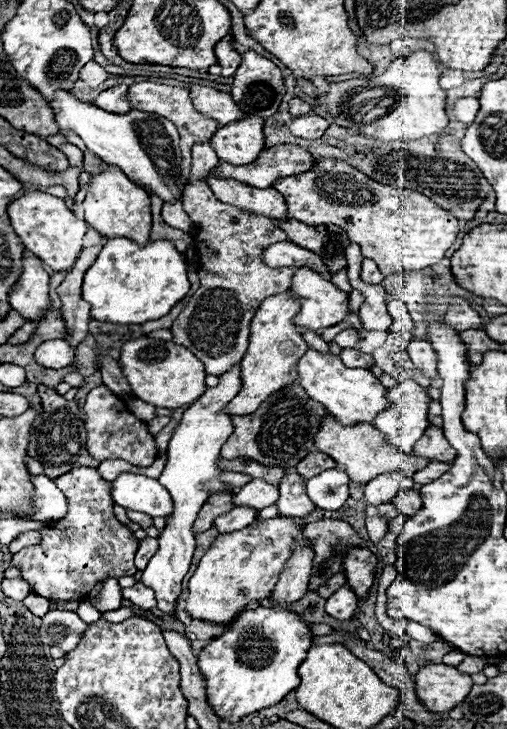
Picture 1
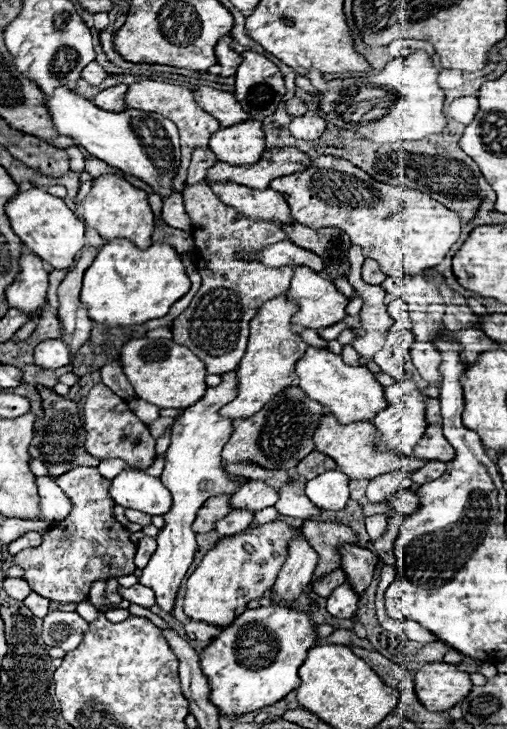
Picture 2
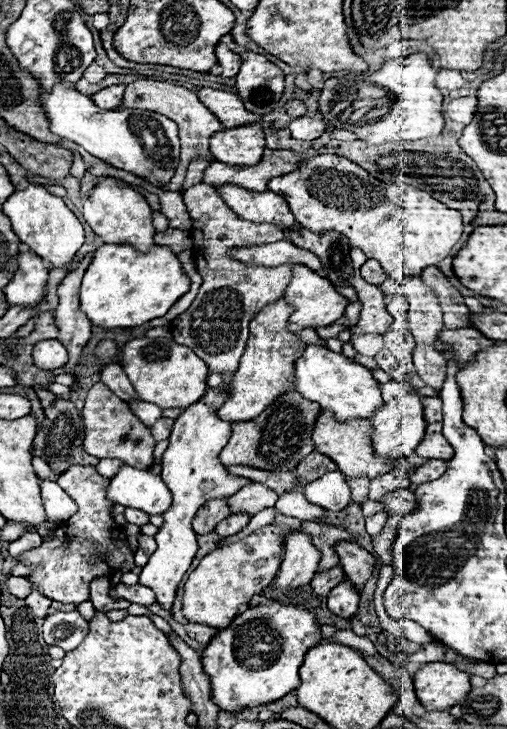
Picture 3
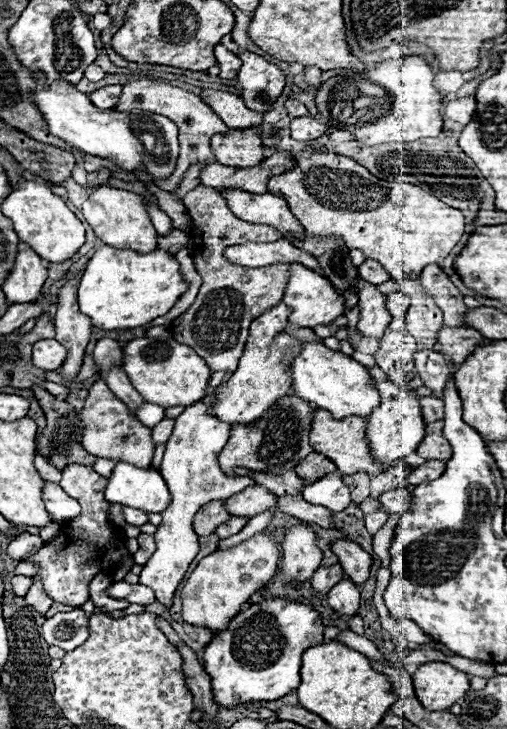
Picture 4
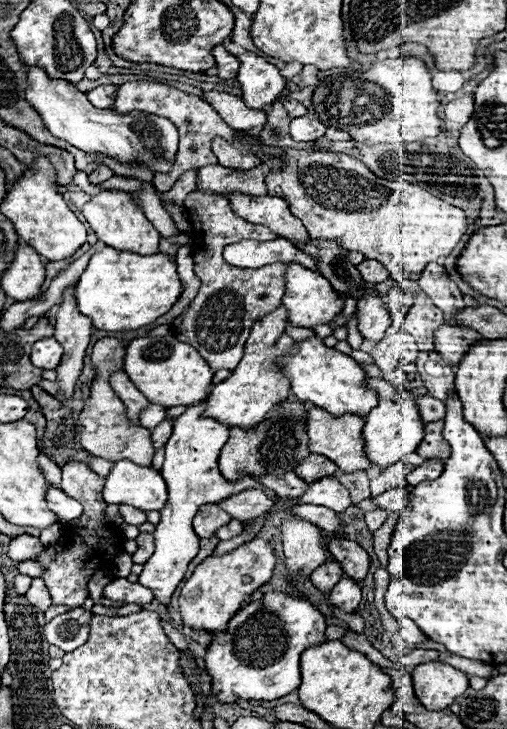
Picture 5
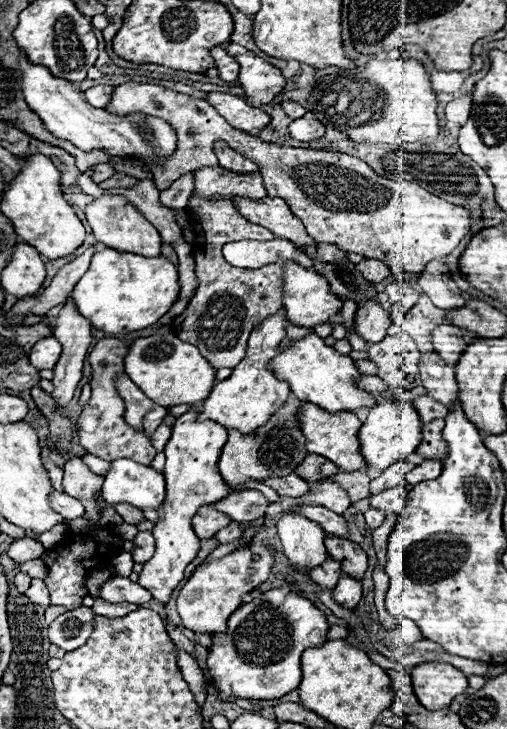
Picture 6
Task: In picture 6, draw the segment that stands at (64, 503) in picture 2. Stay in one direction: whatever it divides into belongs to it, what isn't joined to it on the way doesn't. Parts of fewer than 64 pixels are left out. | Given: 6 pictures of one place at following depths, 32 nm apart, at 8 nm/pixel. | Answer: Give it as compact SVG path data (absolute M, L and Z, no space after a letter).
M52 492L52 500L50 500L52 508L56 508L56 512L60 512L66 520L74 520L74 518L80 518L84 516L84 506L80 500L68 496L68 494L62 494L62 492Z

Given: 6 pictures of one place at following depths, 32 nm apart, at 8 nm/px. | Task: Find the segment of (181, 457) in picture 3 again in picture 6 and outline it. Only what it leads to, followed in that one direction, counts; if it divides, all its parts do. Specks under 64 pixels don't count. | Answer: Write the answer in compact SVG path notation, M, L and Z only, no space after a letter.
M192 408L176 420L172 428L172 438L168 440L164 448L166 500L162 502L160 508L156 508L160 516L152 530L156 538L156 554L144 564L144 570L140 572L140 580L138 580L138 584L150 590L152 598L162 604L170 600L172 590L184 578L184 568L196 558L200 550L200 538L192 530L192 516L198 512L200 506L214 504L220 498L226 498L230 492L243 489L261 491L270 503L279 499L275 490L261 482L250 481L237 488L228 488L228 484L224 484L216 464L218 464L218 458L226 440L228 440L226 428L220 428L220 424L212 424L212 420L196 422L196 408Z

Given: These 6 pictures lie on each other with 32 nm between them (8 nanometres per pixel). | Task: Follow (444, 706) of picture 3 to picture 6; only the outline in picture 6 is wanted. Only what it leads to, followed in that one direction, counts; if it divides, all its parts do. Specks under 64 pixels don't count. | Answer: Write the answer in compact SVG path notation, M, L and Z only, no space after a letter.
M446 662L418 664L412 672L414 692L424 708L444 708L468 688L466 674Z

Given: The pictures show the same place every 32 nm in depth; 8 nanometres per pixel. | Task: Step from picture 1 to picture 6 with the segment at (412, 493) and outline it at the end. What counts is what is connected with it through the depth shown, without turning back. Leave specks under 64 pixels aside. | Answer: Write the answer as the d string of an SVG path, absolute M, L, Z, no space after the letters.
M404 486L388 488L388 490L382 490L378 494L370 494L370 504L372 504L372 508L400 514L404 510L406 496L408 496L408 490Z

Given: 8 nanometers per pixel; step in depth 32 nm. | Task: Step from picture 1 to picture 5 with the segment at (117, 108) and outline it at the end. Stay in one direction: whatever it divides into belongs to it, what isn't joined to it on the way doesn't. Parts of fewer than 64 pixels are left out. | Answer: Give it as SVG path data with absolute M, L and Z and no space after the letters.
M98 86L98 88L88 90L86 96L92 104L96 104L96 108L110 108L114 94L116 94L116 88L118 86Z

